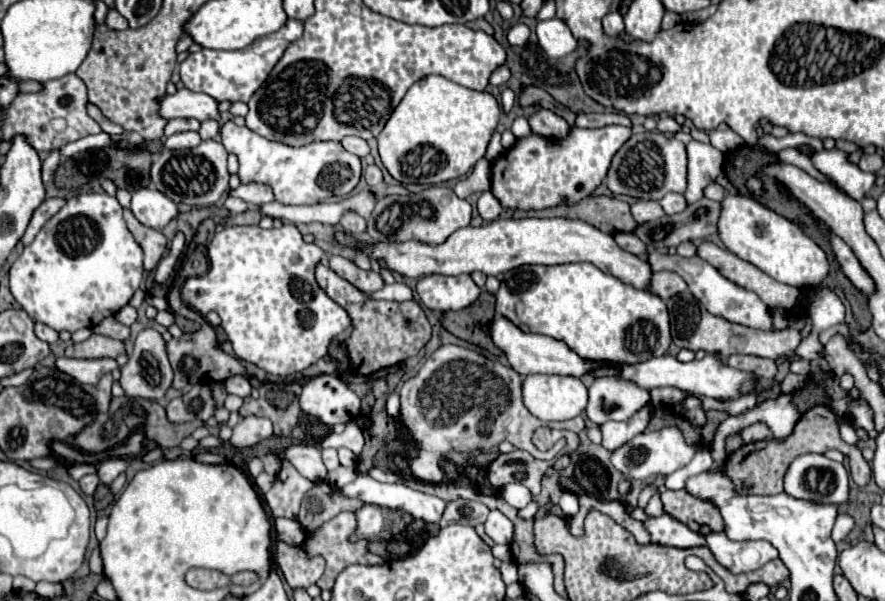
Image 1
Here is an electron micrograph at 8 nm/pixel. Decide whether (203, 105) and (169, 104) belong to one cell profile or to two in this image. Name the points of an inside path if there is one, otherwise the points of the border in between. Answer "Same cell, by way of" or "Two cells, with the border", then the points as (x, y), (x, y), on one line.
Same cell, by way of (186, 102)

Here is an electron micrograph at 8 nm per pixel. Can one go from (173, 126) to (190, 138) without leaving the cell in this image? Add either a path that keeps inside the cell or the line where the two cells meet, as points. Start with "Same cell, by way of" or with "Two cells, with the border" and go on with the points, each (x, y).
Two cells, with the border (164, 138), (171, 137), (172, 135), (178, 133), (183, 133), (184, 131), (198, 132)

